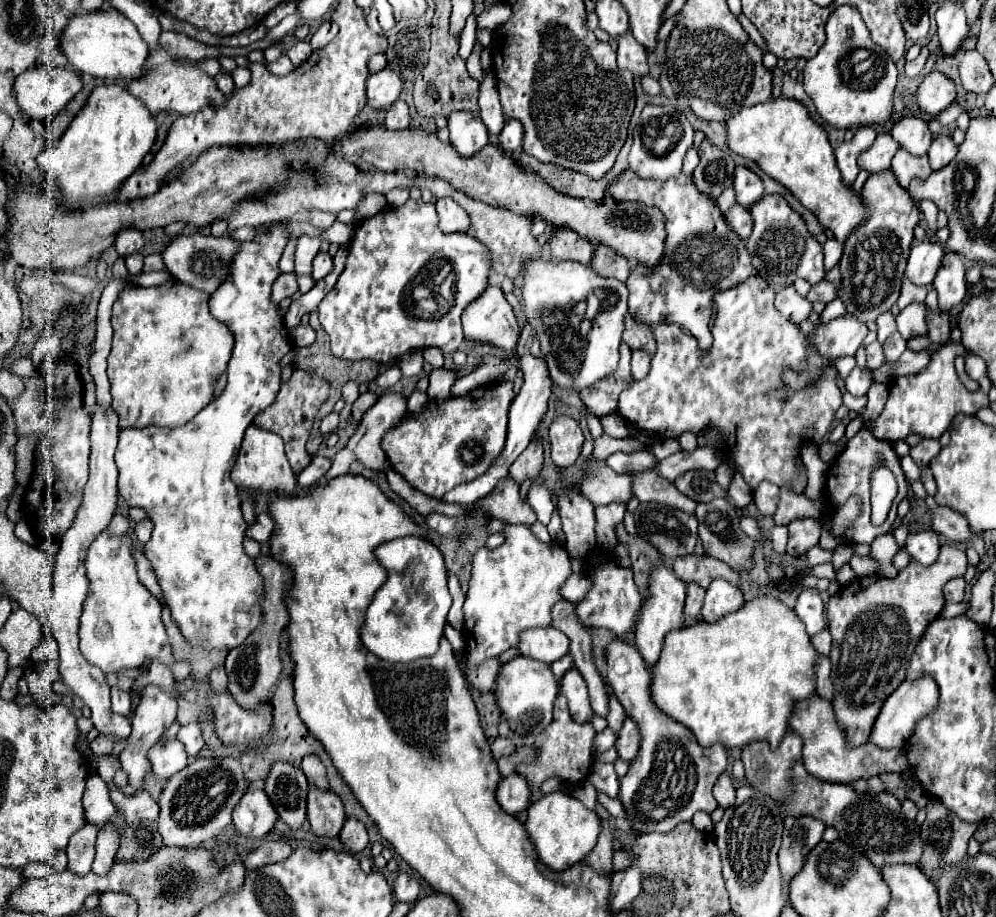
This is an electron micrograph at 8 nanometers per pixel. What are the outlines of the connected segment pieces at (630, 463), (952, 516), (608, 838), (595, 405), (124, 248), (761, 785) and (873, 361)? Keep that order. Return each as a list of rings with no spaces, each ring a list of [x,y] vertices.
[[[616,451],[606,459],[606,463],[612,469],[618,469],[618,473],[624,473],[624,471],[628,473],[628,471],[640,471],[640,469],[654,467],[654,465],[658,465],[658,459],[654,455],[650,455],[648,451],[636,451],[636,453]]]
[[[934,507],[934,509],[928,509],[930,517],[932,517],[932,523],[934,523],[934,531],[944,535],[946,539],[952,539],[952,541],[958,541],[958,543],[964,543],[968,541],[974,533],[970,531],[970,527],[966,525],[966,519],[952,511],[950,507]]]
[[[597,802],[595,812],[602,819],[602,833],[600,833],[600,837],[598,837],[598,843],[596,843],[596,849],[592,849],[590,853],[588,853],[588,857],[584,859],[584,863],[586,865],[590,865],[590,867],[594,867],[594,871],[598,871],[598,873],[602,873],[602,875],[606,875],[606,877],[610,877],[612,873],[614,873],[614,869],[612,869],[612,853],[614,853],[614,849],[612,849],[612,829],[610,829],[610,825],[608,825],[608,813],[606,810]]]
[[[626,343],[620,345],[620,363],[606,381],[598,381],[598,385],[590,385],[590,389],[582,389],[580,399],[588,409],[592,409],[598,417],[604,417],[608,413],[614,413],[618,409],[618,395],[624,391],[624,387],[634,381],[630,373],[630,357],[632,351]]]
[[[138,229],[120,231],[118,237],[116,237],[116,243],[114,243],[120,257],[126,257],[126,255],[130,255],[134,251],[140,251],[142,245],[144,245],[144,237],[142,237],[142,233]]]
[[[792,729],[786,733],[786,737],[780,741],[776,749],[772,749],[768,741],[752,741],[742,751],[742,761],[746,767],[748,783],[756,787],[758,791],[770,795],[778,803],[782,803],[782,799],[790,793],[790,769],[800,757],[802,757],[802,739]]]
[[[874,341],[872,345],[868,345],[866,353],[868,353],[868,367],[872,371],[878,369],[884,363],[884,349],[882,349],[882,345],[878,341]]]

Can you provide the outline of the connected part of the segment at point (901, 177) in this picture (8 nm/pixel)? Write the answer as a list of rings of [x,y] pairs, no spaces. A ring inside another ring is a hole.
[[[898,149],[898,153],[894,155],[892,159],[892,173],[896,175],[898,183],[908,189],[910,181],[914,177],[920,177],[920,179],[926,179],[930,177],[932,169],[930,169],[930,161],[928,161],[928,155],[922,155],[922,157],[914,157],[910,155],[906,149]]]

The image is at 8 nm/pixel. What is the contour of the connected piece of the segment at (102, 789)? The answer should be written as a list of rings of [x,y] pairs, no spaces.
[[[92,773],[86,781],[84,809],[86,809],[86,819],[96,827],[104,825],[104,815],[110,817],[114,813],[114,803],[108,797],[108,787],[96,773]]]

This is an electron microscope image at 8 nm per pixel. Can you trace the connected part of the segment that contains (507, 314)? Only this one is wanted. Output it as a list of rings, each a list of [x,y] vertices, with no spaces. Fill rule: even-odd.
[[[488,285],[486,293],[464,309],[462,327],[468,339],[486,341],[516,353],[520,327],[500,287]]]

